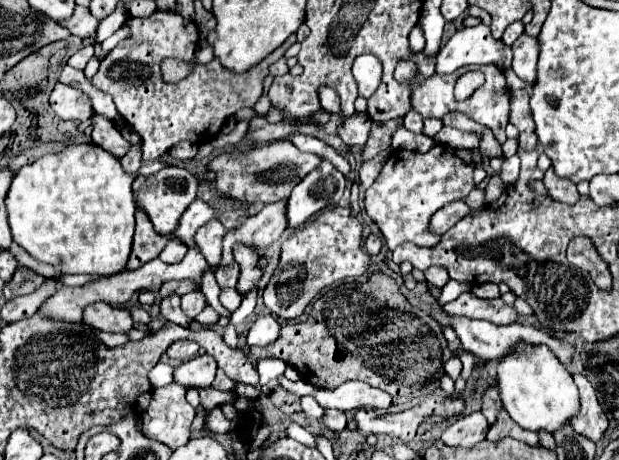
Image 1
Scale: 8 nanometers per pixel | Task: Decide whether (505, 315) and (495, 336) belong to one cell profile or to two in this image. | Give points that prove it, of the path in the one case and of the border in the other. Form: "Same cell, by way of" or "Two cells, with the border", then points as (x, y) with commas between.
Two cells, with the border (442, 311), (446, 312), (449, 316), (486, 320), (499, 326), (511, 325), (513, 322), (516, 322)

